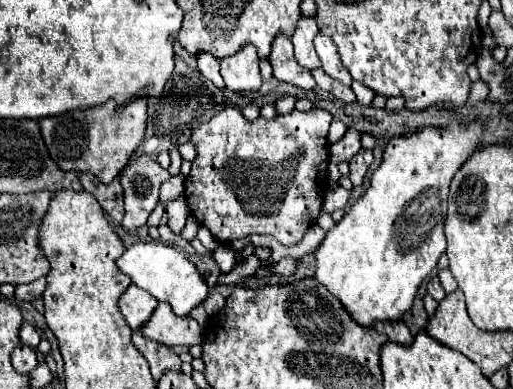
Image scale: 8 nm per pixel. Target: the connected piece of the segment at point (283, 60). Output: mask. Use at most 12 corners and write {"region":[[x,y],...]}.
{"region":[[276,34],[270,64],[276,80],[316,88],[310,70],[296,62],[292,42]]}

